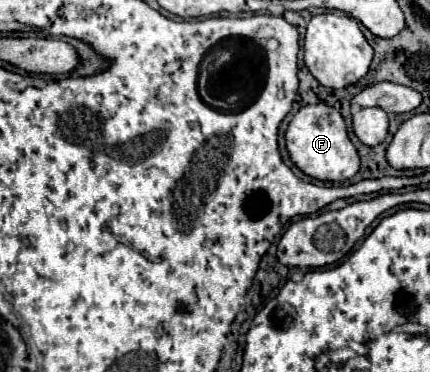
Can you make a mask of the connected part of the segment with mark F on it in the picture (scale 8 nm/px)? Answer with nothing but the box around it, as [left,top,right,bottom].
[284,104,360,182]

